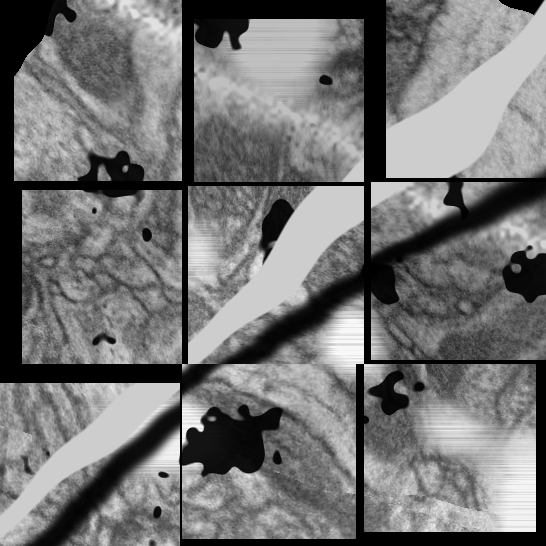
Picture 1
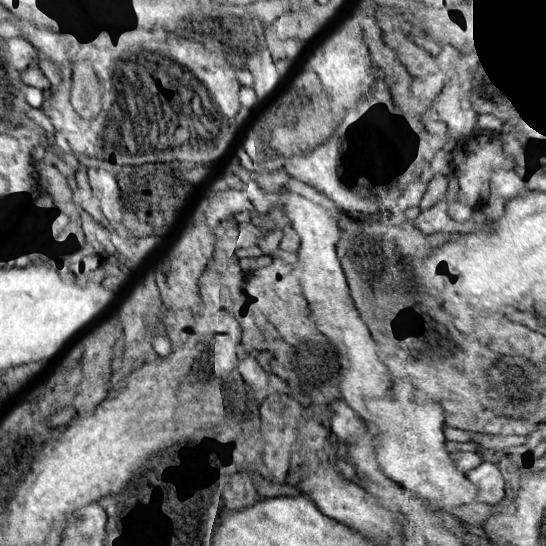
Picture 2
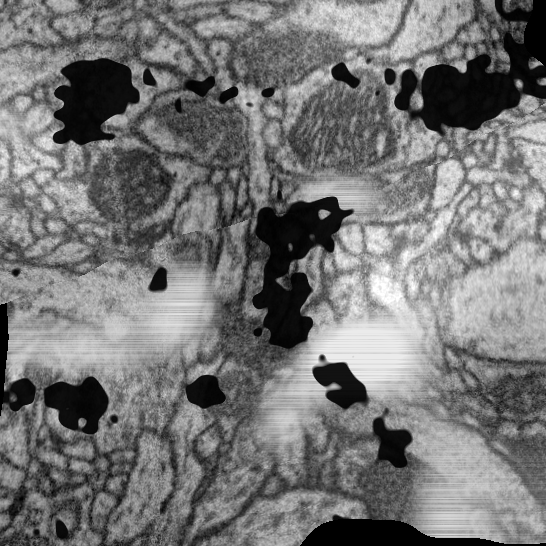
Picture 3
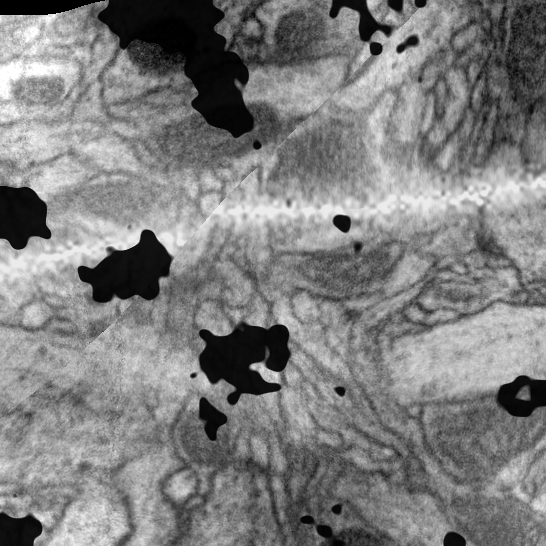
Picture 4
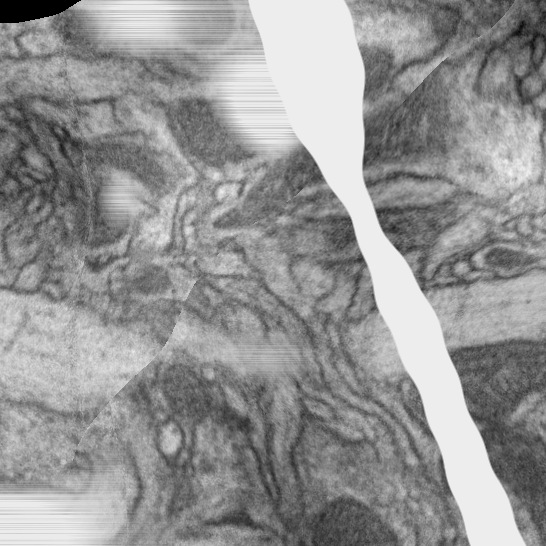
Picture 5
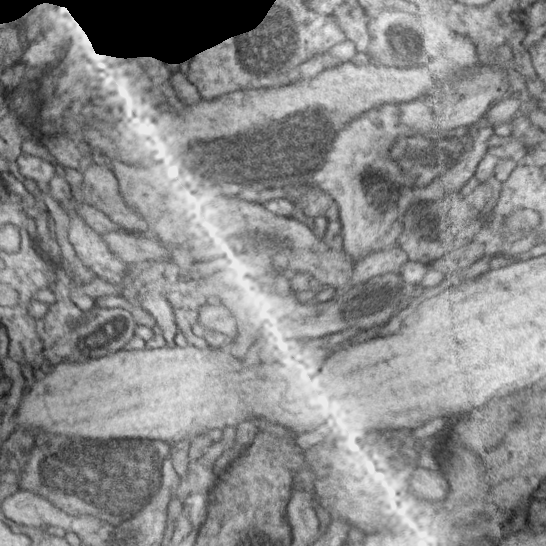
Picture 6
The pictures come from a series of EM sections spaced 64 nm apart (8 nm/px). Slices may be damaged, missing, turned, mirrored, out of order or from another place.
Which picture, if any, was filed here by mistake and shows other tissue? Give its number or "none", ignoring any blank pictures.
none

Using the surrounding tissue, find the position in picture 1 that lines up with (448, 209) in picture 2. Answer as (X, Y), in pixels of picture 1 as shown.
(196, 508)

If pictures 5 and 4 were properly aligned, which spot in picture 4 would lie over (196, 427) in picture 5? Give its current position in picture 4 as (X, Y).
(215, 475)

